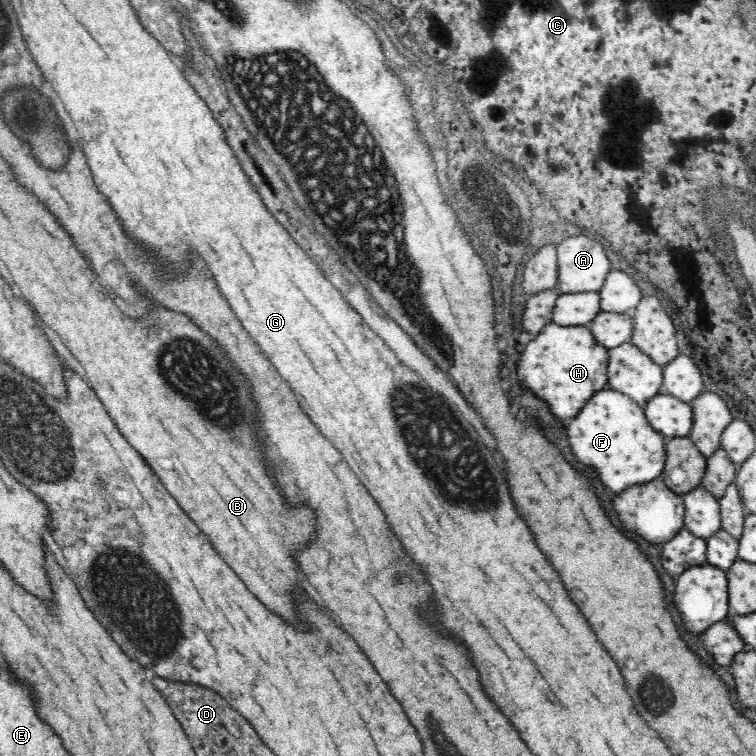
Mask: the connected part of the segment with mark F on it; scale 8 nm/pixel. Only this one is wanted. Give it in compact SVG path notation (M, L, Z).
M610 388L596 392L578 420L568 426L568 440L576 458L590 464L612 492L624 492L661 478L666 466L666 439L650 425L641 405Z

